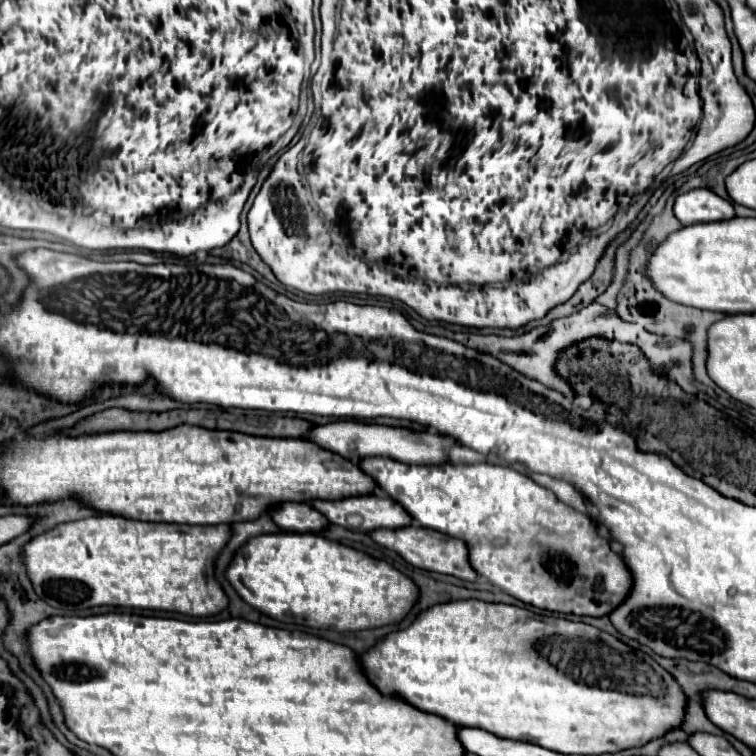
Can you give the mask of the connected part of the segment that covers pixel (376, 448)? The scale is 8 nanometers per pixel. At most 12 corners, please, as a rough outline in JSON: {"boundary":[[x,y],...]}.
{"boundary":[[353,420],[313,426],[313,444],[347,460],[447,462],[455,440]]}

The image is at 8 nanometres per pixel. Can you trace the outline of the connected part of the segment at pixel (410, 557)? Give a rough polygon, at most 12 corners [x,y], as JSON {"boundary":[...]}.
{"boundary":[[415,524],[369,536],[415,568],[473,582],[463,540]]}

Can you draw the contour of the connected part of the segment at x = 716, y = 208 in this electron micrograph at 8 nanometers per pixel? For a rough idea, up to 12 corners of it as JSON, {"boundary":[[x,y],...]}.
{"boundary":[[707,188],[677,196],[683,226],[735,216],[733,204]]}

